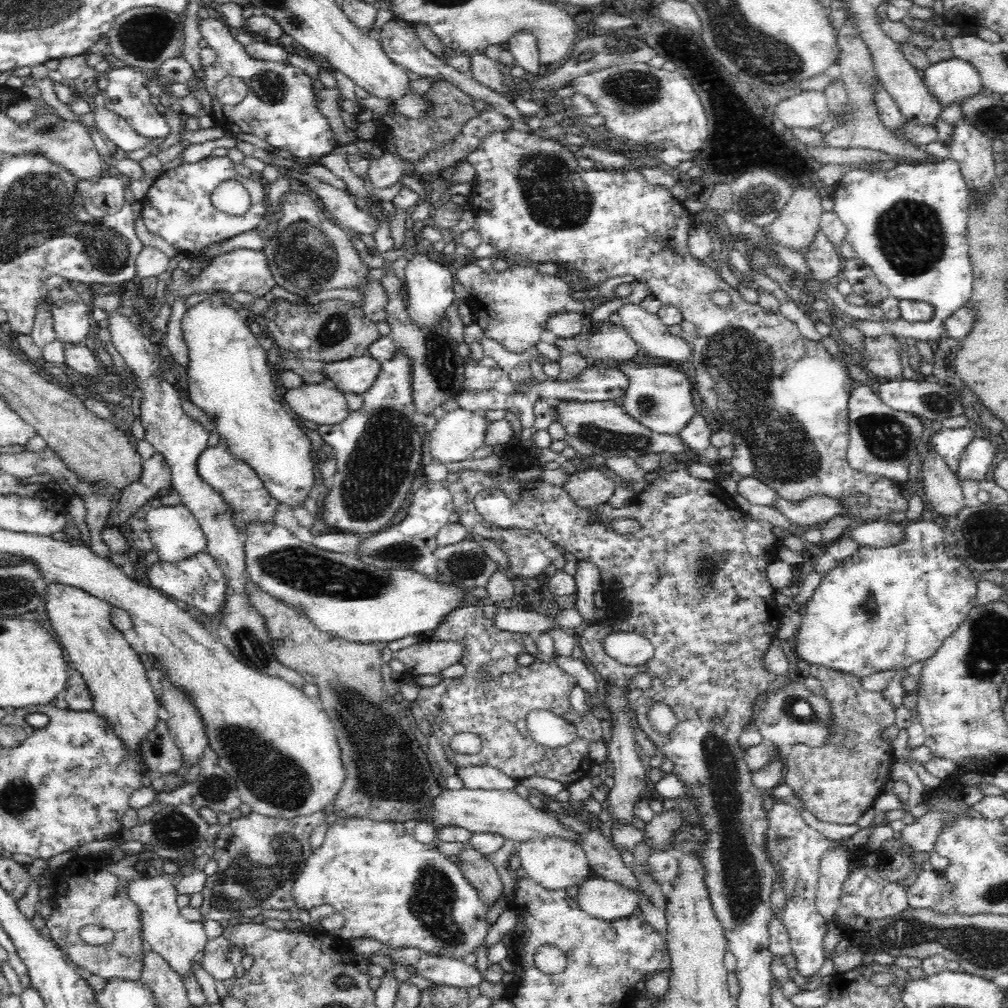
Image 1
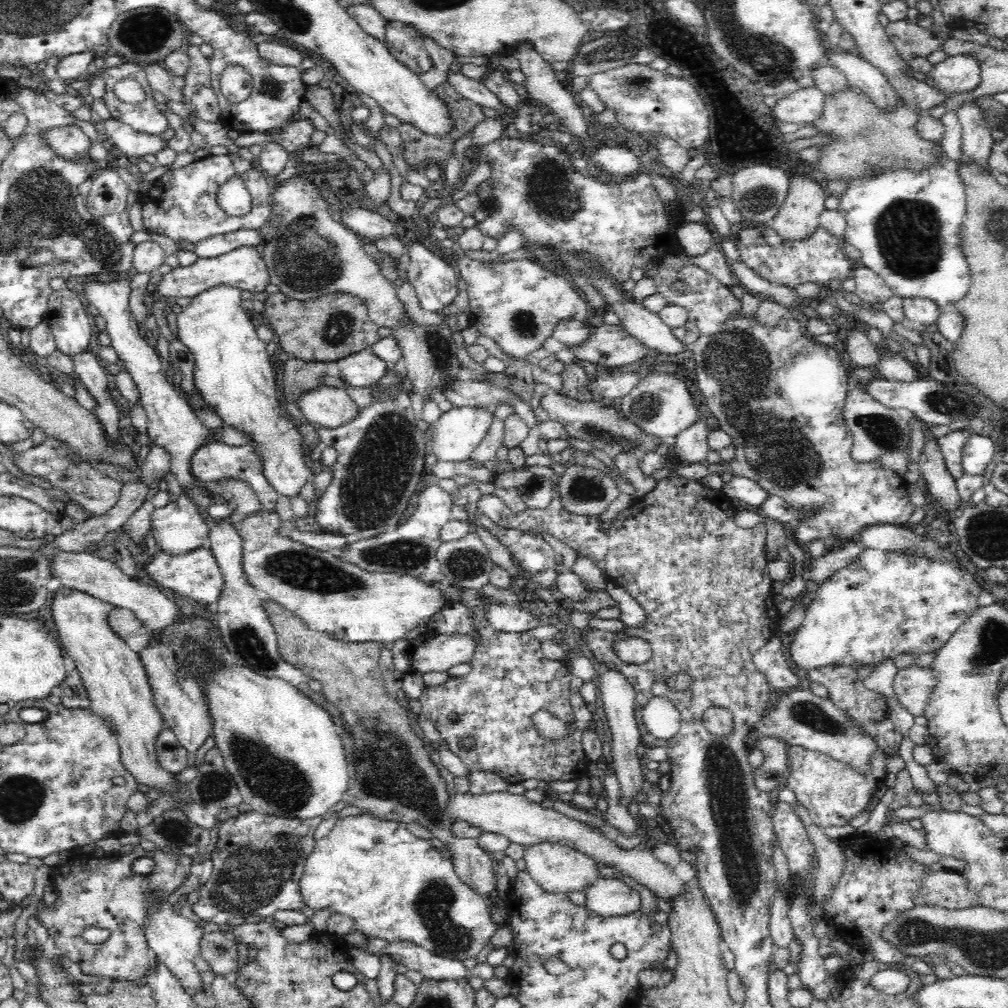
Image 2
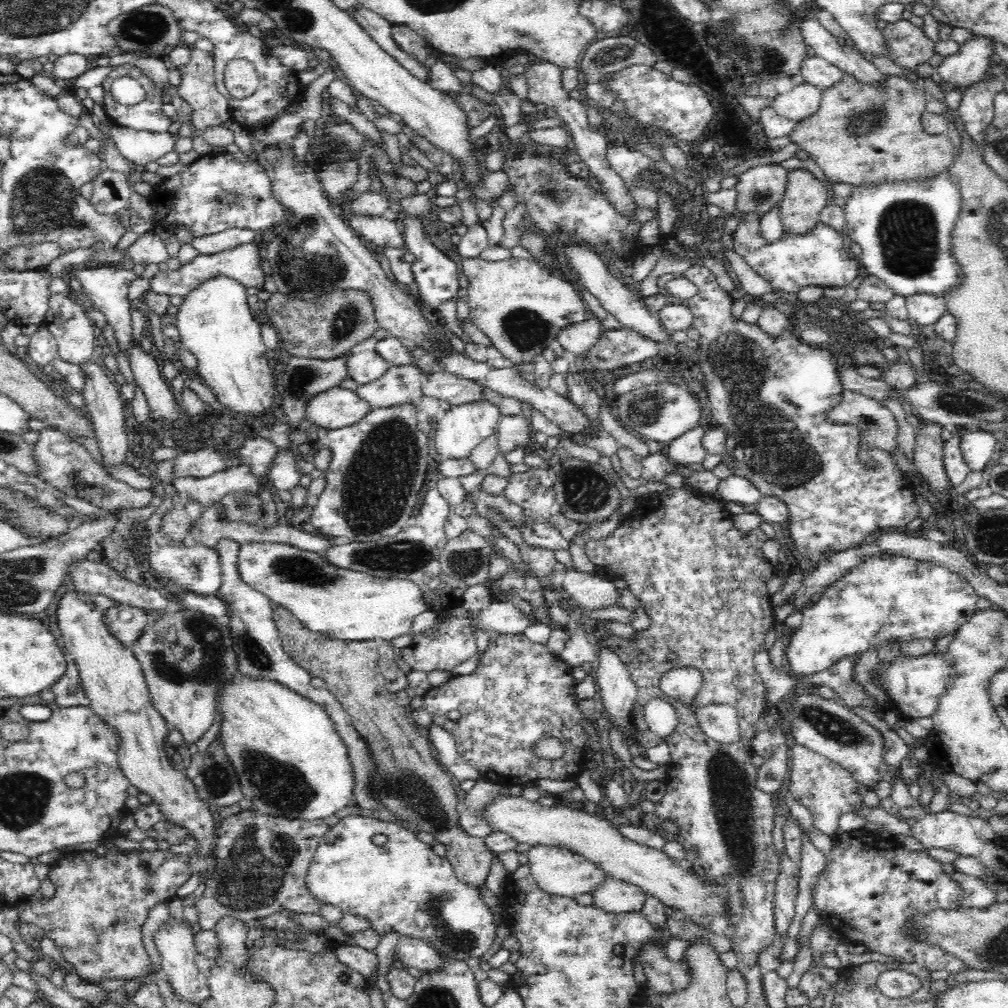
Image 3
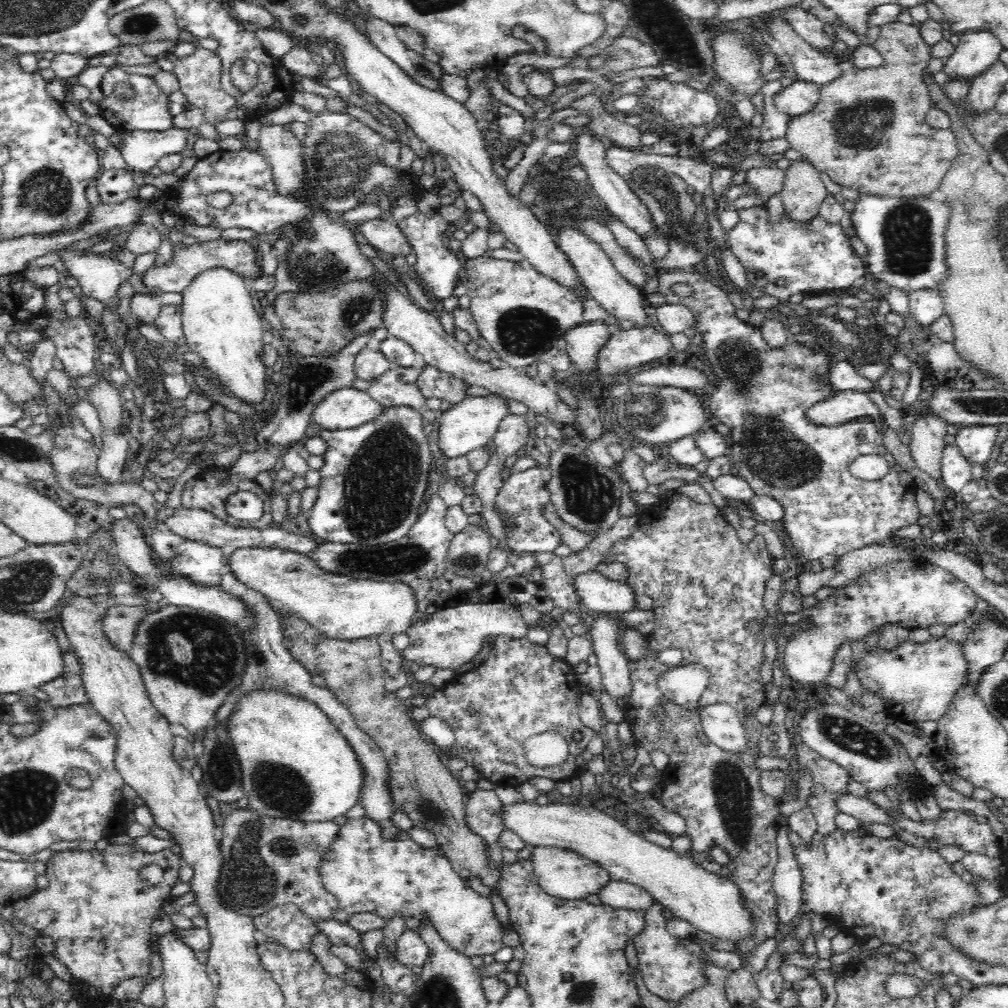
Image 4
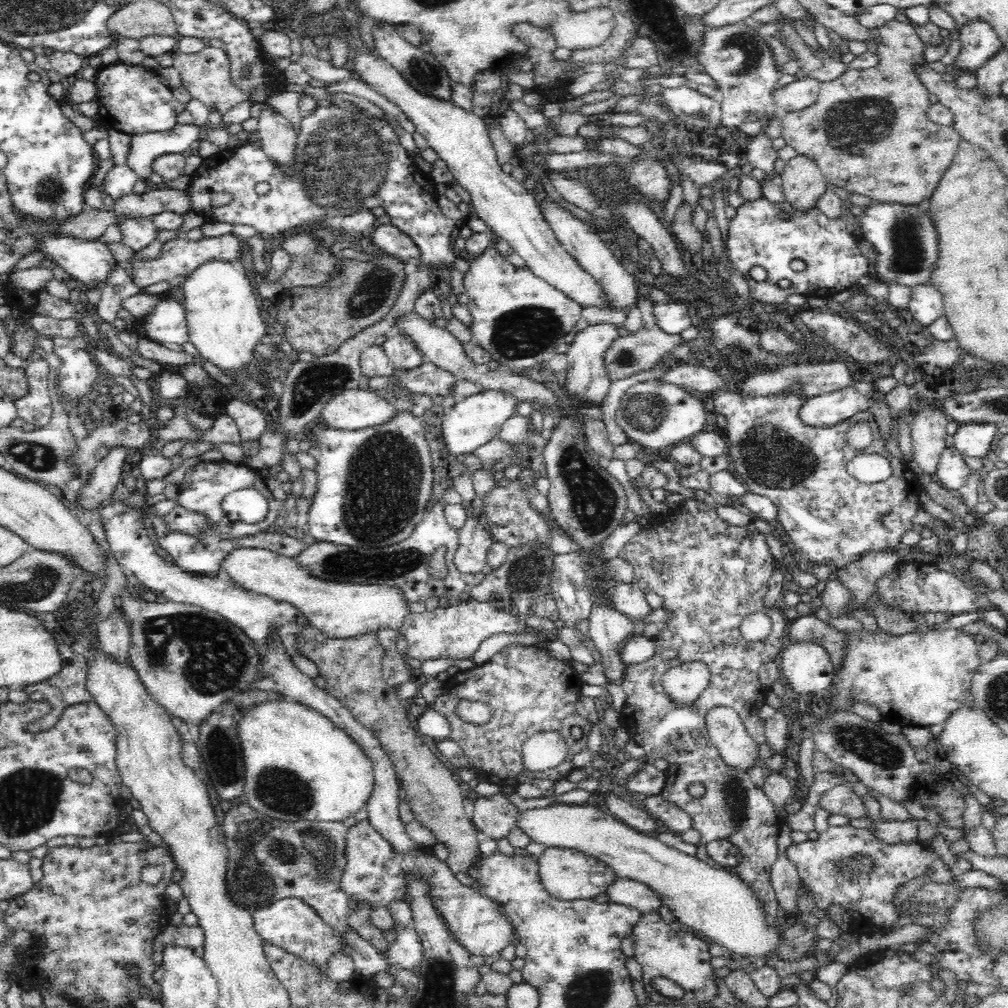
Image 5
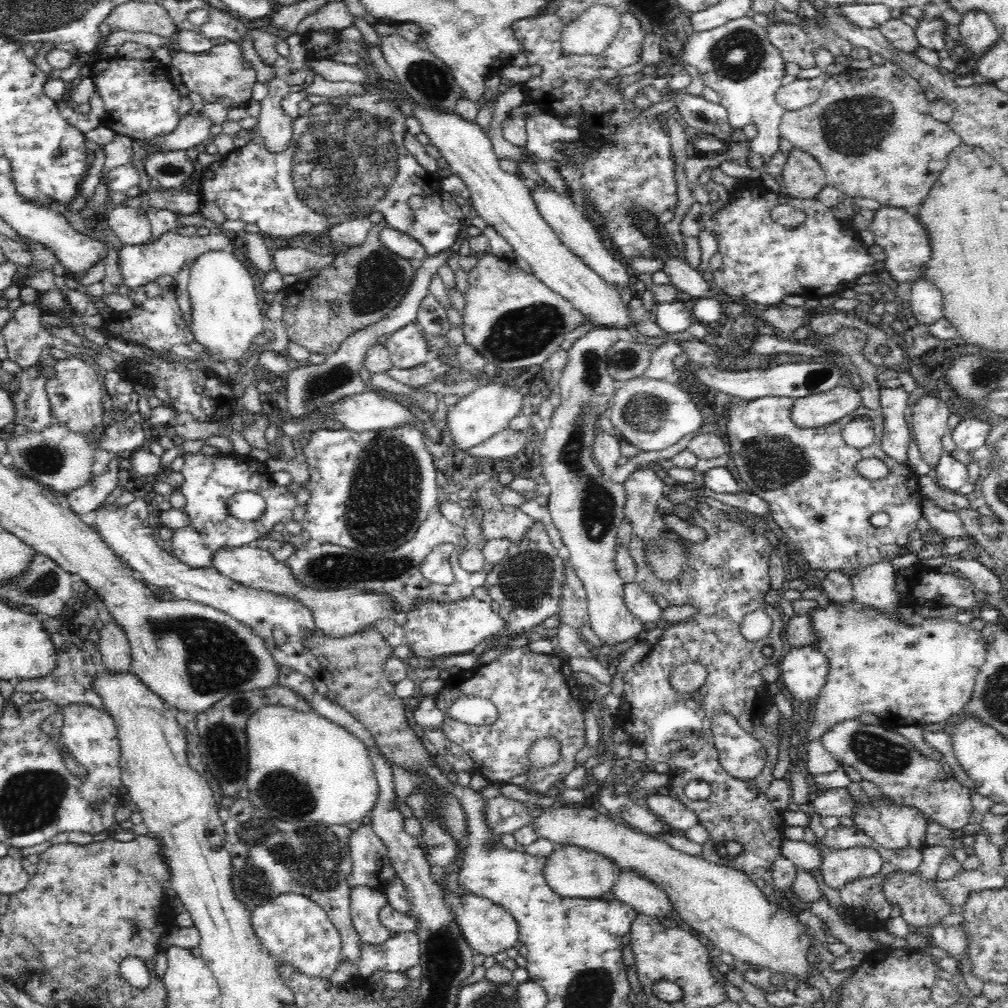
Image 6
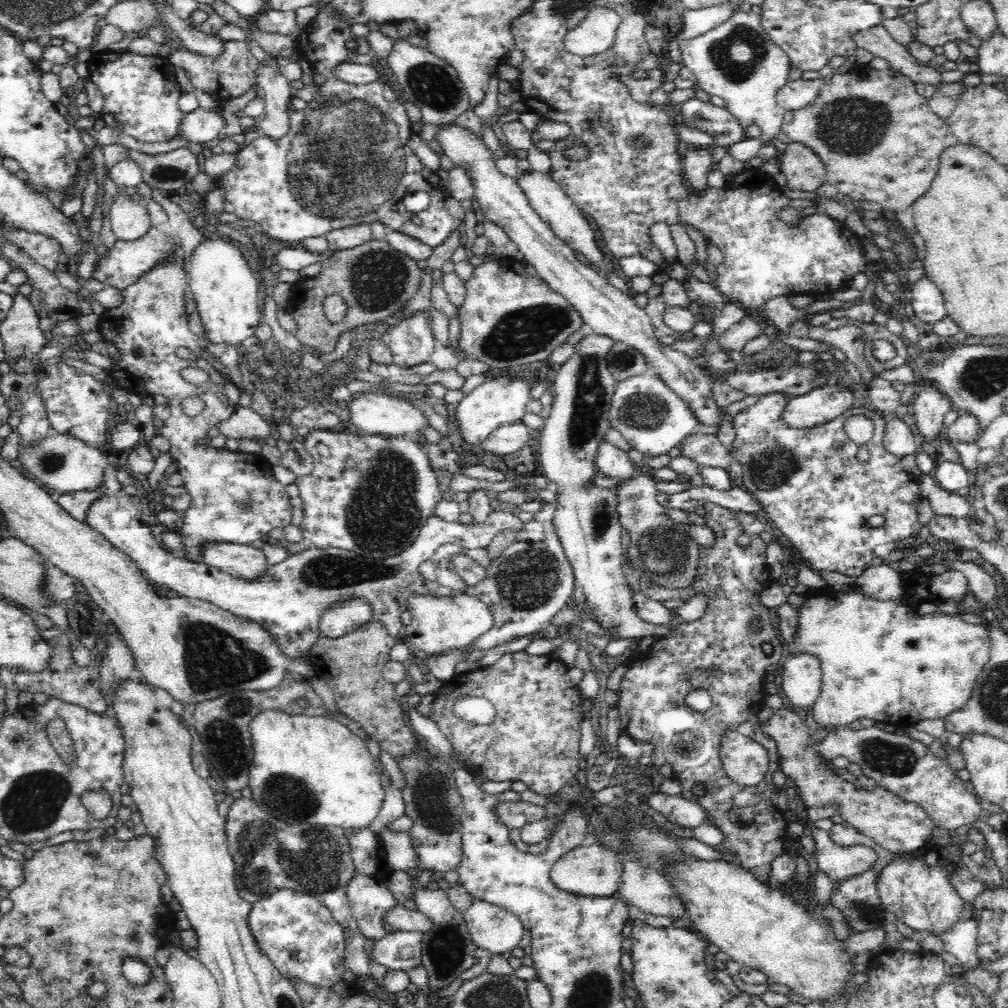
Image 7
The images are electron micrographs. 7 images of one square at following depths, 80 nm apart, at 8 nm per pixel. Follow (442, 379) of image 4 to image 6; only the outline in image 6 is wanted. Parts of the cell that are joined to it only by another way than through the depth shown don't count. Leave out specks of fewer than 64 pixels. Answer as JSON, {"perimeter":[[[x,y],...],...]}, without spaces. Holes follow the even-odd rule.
{"perimeter":[[[430,358],[425,363],[411,369],[401,369],[393,366],[387,370],[387,373],[402,384],[412,388],[420,388],[424,384],[438,380],[438,376],[444,377],[448,370],[450,370],[450,366],[438,359]]]}

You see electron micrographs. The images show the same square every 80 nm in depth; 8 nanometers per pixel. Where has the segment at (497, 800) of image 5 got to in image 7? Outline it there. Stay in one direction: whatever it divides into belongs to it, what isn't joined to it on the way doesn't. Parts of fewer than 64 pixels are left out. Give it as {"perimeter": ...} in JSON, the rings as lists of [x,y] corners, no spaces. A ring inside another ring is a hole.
{"perimeter":[[[529,801],[498,802],[496,815],[508,828],[526,826],[529,822],[536,822],[544,818],[550,811],[548,805],[536,805]]]}

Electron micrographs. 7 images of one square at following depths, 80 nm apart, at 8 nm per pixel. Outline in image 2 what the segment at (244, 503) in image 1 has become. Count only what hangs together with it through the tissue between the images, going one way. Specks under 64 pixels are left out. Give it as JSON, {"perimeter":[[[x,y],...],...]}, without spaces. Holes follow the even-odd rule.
{"perimeter":[[[222,442],[205,444],[194,452],[189,461],[189,469],[198,481],[224,484],[225,478],[241,478],[251,486],[261,500],[262,509],[259,512],[262,512],[263,509],[274,512],[274,505],[278,500],[277,494],[265,480],[259,462],[253,458],[252,453],[245,446],[228,446]]]}

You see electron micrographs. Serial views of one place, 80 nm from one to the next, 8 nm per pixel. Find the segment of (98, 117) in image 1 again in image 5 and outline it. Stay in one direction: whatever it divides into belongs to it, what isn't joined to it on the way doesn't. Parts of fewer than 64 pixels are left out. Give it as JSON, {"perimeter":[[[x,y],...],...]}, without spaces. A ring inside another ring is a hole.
{"perimeter":[[[177,122],[172,130],[131,135],[126,164],[134,170],[140,180],[148,182],[153,172],[152,162],[156,158],[164,154],[181,153],[191,148],[192,142],[203,138],[204,127]]]}

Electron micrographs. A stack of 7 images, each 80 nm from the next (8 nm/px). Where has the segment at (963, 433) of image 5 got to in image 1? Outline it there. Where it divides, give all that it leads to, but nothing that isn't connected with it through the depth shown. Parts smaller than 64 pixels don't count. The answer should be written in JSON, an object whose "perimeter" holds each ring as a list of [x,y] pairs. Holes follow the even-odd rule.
{"perimeter":[[[975,437],[962,453],[957,476],[979,482],[984,480],[995,456],[996,449],[988,440]]]}

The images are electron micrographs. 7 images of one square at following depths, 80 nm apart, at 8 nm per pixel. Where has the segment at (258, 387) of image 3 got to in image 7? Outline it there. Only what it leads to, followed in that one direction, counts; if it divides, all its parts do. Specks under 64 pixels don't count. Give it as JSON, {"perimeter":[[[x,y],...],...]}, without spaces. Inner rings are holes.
{"perimeter":[[[214,235],[206,237],[186,264],[190,296],[198,304],[198,312],[208,334],[203,338],[216,344],[228,342],[238,346],[242,340],[254,336],[262,317],[258,306],[258,280],[248,267],[240,248],[231,244],[229,239]]]}

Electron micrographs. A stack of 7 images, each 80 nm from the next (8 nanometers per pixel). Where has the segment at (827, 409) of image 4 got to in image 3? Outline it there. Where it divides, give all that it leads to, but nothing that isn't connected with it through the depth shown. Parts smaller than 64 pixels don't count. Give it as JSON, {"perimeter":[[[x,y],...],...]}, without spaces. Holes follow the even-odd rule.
{"perimeter":[[[843,390],[841,392],[841,401],[835,408],[828,409],[831,420],[842,424],[854,424],[863,428],[863,436],[861,439],[861,447],[858,450],[858,458],[869,456],[869,452],[874,448],[882,449],[886,453],[890,453],[890,457],[894,458],[897,450],[900,449],[896,443],[898,436],[898,422],[894,419],[894,414],[880,401],[868,398],[863,394],[858,394],[853,390]]]}

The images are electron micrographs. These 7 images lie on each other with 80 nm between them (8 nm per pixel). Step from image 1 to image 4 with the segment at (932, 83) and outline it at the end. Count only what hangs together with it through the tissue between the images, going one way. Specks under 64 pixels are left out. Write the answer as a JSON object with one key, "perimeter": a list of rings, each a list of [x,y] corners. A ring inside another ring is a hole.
{"perimeter":[[[984,29],[967,30],[960,34],[955,51],[944,61],[942,70],[950,80],[972,80],[994,61],[1004,50],[998,38]]]}

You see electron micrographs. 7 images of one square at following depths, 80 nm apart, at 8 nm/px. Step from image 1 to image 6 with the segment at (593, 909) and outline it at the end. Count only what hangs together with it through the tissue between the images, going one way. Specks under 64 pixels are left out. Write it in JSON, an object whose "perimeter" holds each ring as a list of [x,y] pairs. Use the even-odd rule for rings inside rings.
{"perimeter":[[[622,870],[611,891],[615,894],[616,900],[632,906],[637,912],[648,917],[663,919],[675,912],[668,896],[665,896],[656,884],[637,876],[634,872]]]}

